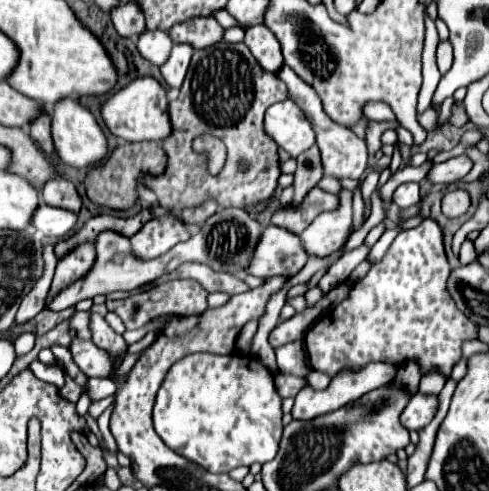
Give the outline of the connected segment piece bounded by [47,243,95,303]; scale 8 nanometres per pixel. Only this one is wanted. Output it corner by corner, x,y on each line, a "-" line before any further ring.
83,243
75,247
69,255
65,255
57,263
57,271
47,295
47,303
51,303
51,295
55,295
55,291
61,291
63,287
67,287
67,283
75,283
79,275
87,275
91,263
95,263
95,247
91,243

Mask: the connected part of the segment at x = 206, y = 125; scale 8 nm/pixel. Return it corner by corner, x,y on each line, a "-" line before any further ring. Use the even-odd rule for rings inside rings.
219,41
193,51
181,93
169,103
173,133
163,141
169,157
167,169
159,177
147,177
145,187
157,191
163,207
185,209
215,199
219,207
255,207
265,203
277,187
281,175
277,143
263,131
263,115
269,105
287,99
287,87
269,71
259,67
245,43
-
199,135
219,137
227,145
227,161
219,175
211,175
205,157
193,153
191,143

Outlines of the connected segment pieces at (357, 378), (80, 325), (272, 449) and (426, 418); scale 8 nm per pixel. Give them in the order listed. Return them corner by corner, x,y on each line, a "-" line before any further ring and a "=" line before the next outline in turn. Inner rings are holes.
367,363
367,367
363,367
363,371
349,371
349,369
339,371
339,375
335,375
331,379
329,387
323,389
323,391
315,391
311,385
305,385
295,397
295,405
293,405
293,411
291,411
293,419
313,419
315,415
323,415
323,413
335,411
335,409
359,399
367,391
377,389
383,383
393,381
395,375
397,375
397,367
391,367
389,363
=
75,311
73,317
69,319
71,327
77,331
77,337
79,339
91,339
91,331
89,331
89,313
83,313
83,311
=
191,353
169,369
155,399
153,423
163,443
177,455
211,473
229,473
239,465
249,467
251,463
267,463
275,457
283,431
281,397
275,389
271,371
251,355
=
417,393
409,405
405,407
403,415
401,415
401,423
411,431
419,431
425,425
431,423
431,419
435,417
435,407
439,407
439,399
437,395
427,395
427,393

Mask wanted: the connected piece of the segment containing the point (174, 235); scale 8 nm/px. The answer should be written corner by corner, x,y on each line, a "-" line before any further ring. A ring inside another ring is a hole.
157,217
147,221
147,225
131,237
131,251
137,259
155,259
189,237
191,229
187,229
181,219

